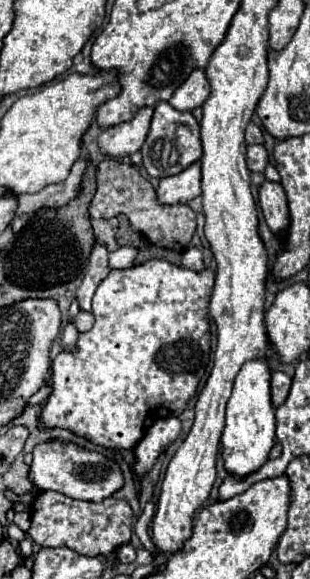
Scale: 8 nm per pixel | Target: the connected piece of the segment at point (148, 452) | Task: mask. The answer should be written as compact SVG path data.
M166 417L158 419L146 433L146 437L136 447L136 465L134 471L142 477L158 459L158 455L164 451L166 445L170 445L180 435L180 419L178 417Z

